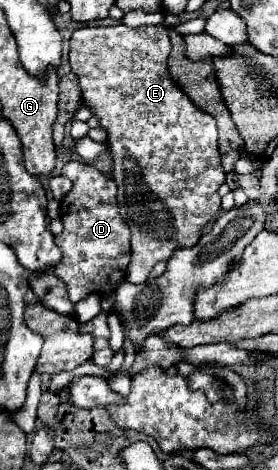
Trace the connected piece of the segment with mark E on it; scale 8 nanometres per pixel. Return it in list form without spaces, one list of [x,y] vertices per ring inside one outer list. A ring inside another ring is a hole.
[[[117,24],[117,26],[85,26],[85,28],[75,30],[73,36],[71,36],[71,40],[69,40],[69,64],[71,64],[71,70],[79,78],[81,96],[95,110],[95,114],[101,118],[101,126],[109,134],[107,146],[111,150],[111,160],[113,160],[113,180],[119,186],[119,194],[117,194],[119,210],[121,210],[123,220],[131,228],[131,250],[133,250],[133,256],[131,256],[129,268],[127,268],[127,282],[133,282],[133,284],[145,282],[149,278],[151,268],[159,260],[167,260],[173,250],[195,246],[195,240],[199,240],[199,236],[201,236],[201,228],[221,208],[221,198],[219,198],[217,190],[225,182],[225,172],[223,172],[221,154],[219,154],[219,148],[217,148],[217,124],[215,124],[215,118],[211,114],[203,112],[201,108],[197,108],[191,102],[191,98],[187,94],[183,94],[183,88],[171,78],[169,68],[167,68],[169,52],[171,52],[171,42],[169,42],[169,34],[167,34],[167,28],[165,26],[139,26],[139,28],[129,28],[125,24]]]

